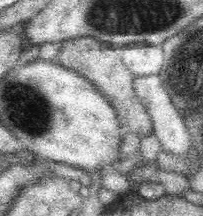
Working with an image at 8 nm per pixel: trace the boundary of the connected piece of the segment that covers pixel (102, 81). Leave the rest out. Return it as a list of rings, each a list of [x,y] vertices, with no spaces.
[[[76,37],[59,43],[58,63],[62,67],[75,71],[85,77],[103,95],[114,108],[119,125],[124,131],[136,133],[136,137],[144,139],[148,133],[153,133],[152,120],[146,111],[146,106],[134,91],[135,75],[124,65],[121,48],[114,48],[106,42],[92,37]]]

